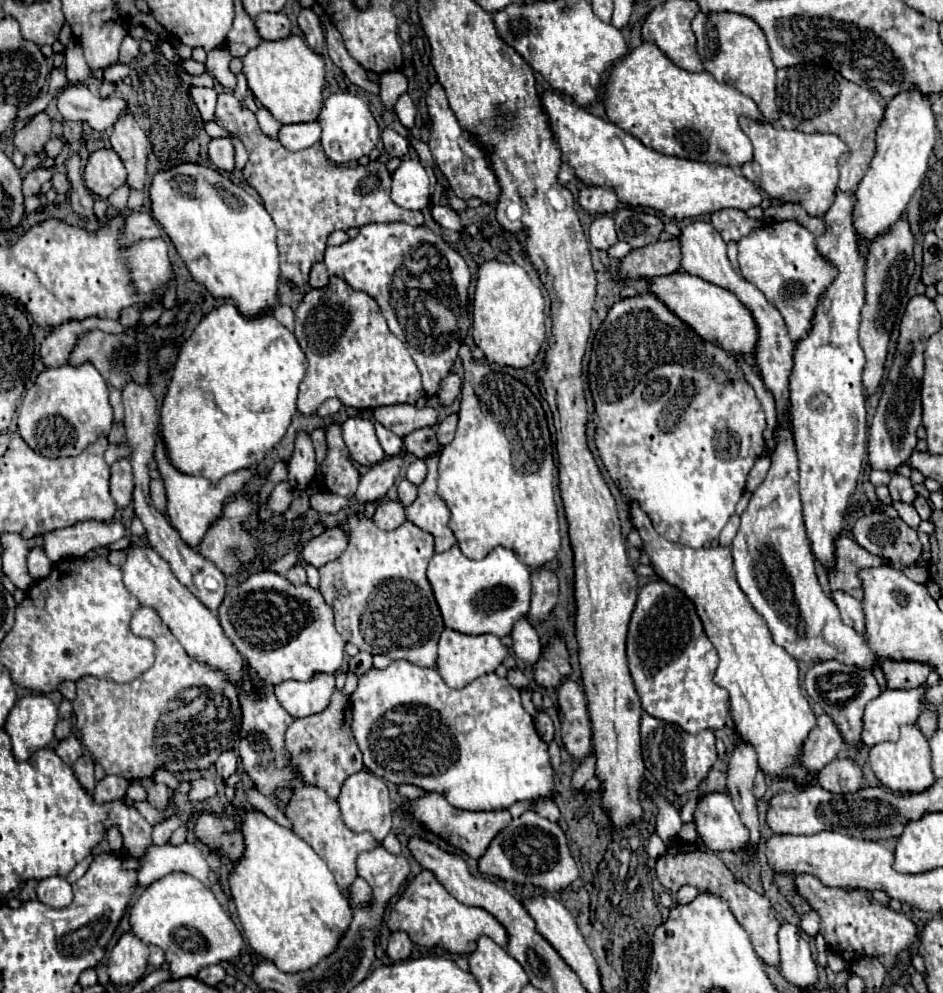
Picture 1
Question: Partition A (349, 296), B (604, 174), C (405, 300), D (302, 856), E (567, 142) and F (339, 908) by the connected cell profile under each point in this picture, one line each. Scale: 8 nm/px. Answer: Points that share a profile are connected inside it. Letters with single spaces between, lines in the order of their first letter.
A
B E
C
D F

